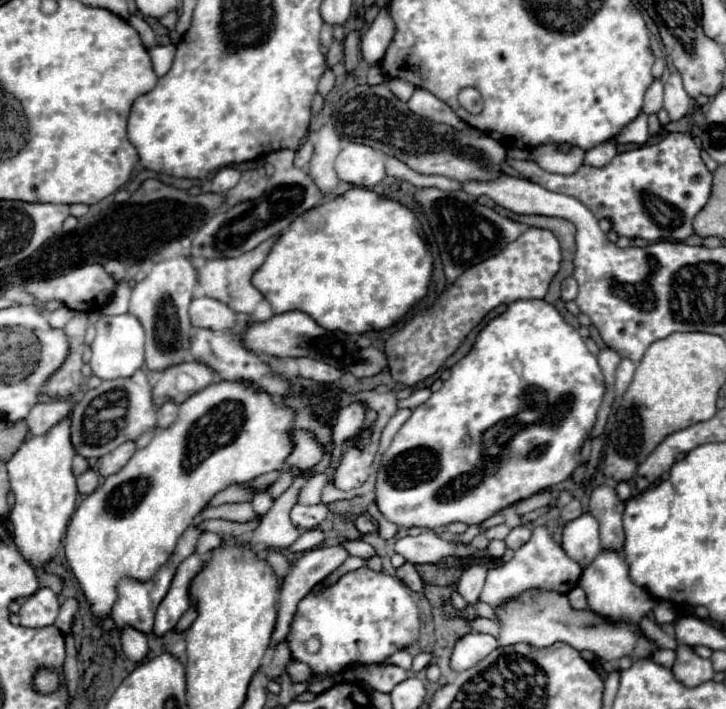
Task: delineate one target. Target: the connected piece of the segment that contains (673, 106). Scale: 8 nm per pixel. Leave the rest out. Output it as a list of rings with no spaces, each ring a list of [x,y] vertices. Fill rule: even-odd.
[[[671,73],[665,83],[665,101],[663,101],[663,109],[669,113],[669,119],[671,121],[683,119],[693,111],[693,105],[695,101],[683,89],[679,73]]]

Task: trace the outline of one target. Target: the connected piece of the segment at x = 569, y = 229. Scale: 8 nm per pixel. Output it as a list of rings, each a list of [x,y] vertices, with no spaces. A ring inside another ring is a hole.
[[[519,215],[519,223],[523,225],[537,225],[541,229],[549,229],[555,233],[555,237],[561,243],[561,253],[563,253],[563,261],[561,261],[561,271],[557,273],[551,291],[557,289],[557,285],[569,277],[573,273],[573,253],[575,253],[575,225],[571,221],[565,219],[557,219],[557,217],[541,217],[541,215]]]

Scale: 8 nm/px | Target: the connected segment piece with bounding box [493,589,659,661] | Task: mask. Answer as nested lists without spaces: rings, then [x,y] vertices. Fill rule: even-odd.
[[[527,589],[517,597],[505,599],[503,603],[493,607],[499,625],[499,645],[513,643],[529,643],[533,647],[549,647],[557,641],[569,643],[579,651],[593,651],[597,657],[605,661],[631,657],[631,659],[649,659],[659,647],[641,631],[639,625],[629,621],[613,621],[609,617],[601,617],[591,609],[575,609],[571,607],[567,595],[545,589]]]

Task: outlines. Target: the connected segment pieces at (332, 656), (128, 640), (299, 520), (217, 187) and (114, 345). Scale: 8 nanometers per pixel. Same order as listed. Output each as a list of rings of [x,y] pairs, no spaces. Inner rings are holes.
[[[361,567],[327,589],[321,589],[321,585],[313,587],[297,607],[287,641],[293,659],[307,663],[317,675],[335,675],[353,665],[381,663],[395,651],[415,643],[417,637],[419,615],[405,583],[383,571],[375,573],[369,567]],[[309,637],[321,639],[317,653],[305,651]]]
[[[127,625],[121,629],[121,645],[123,645],[123,653],[131,661],[141,661],[147,655],[147,635],[137,631],[135,627]]]
[[[297,503],[297,505],[291,509],[291,523],[293,523],[295,527],[299,527],[299,529],[309,531],[309,529],[315,529],[315,527],[325,519],[327,511],[329,511],[329,509],[327,509],[327,505],[323,505],[323,503],[311,505],[311,507]]]
[[[221,167],[215,177],[211,179],[211,191],[213,193],[227,193],[229,189],[233,189],[239,181],[241,173],[235,167]]]
[[[123,313],[123,315],[115,315],[115,317],[103,315],[95,323],[95,329],[97,331],[95,331],[95,339],[91,343],[91,361],[89,361],[93,375],[97,375],[99,379],[129,377],[145,365],[145,351],[143,351],[145,331],[135,315],[131,315],[131,313]]]

